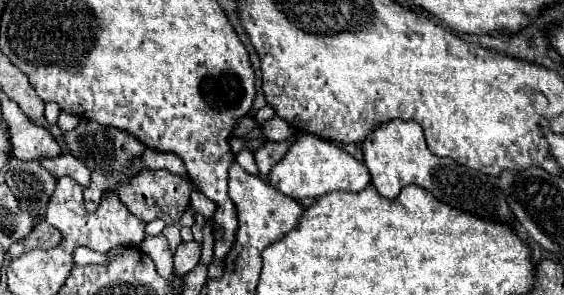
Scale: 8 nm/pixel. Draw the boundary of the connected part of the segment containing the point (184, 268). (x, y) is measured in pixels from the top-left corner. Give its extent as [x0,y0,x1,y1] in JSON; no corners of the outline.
[175,241,201,275]

